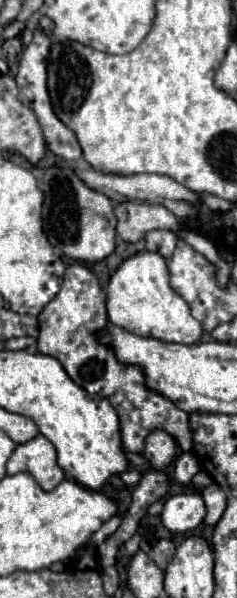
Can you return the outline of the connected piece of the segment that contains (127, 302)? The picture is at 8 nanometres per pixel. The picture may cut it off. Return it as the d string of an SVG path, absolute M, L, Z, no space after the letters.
M142 250L118 266L106 288L106 308L114 326L138 336L150 336L178 344L194 344L202 336L200 322L190 316L190 308L184 298L170 288L166 260L150 250Z

